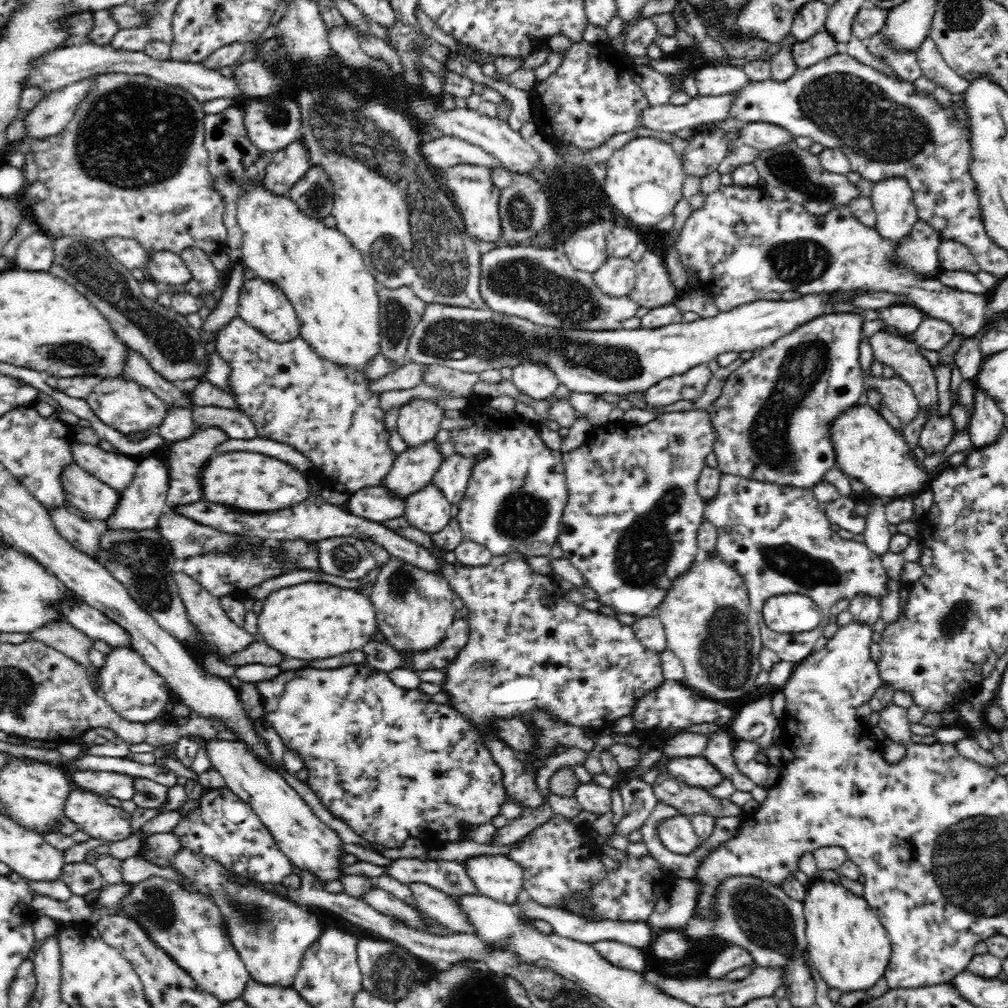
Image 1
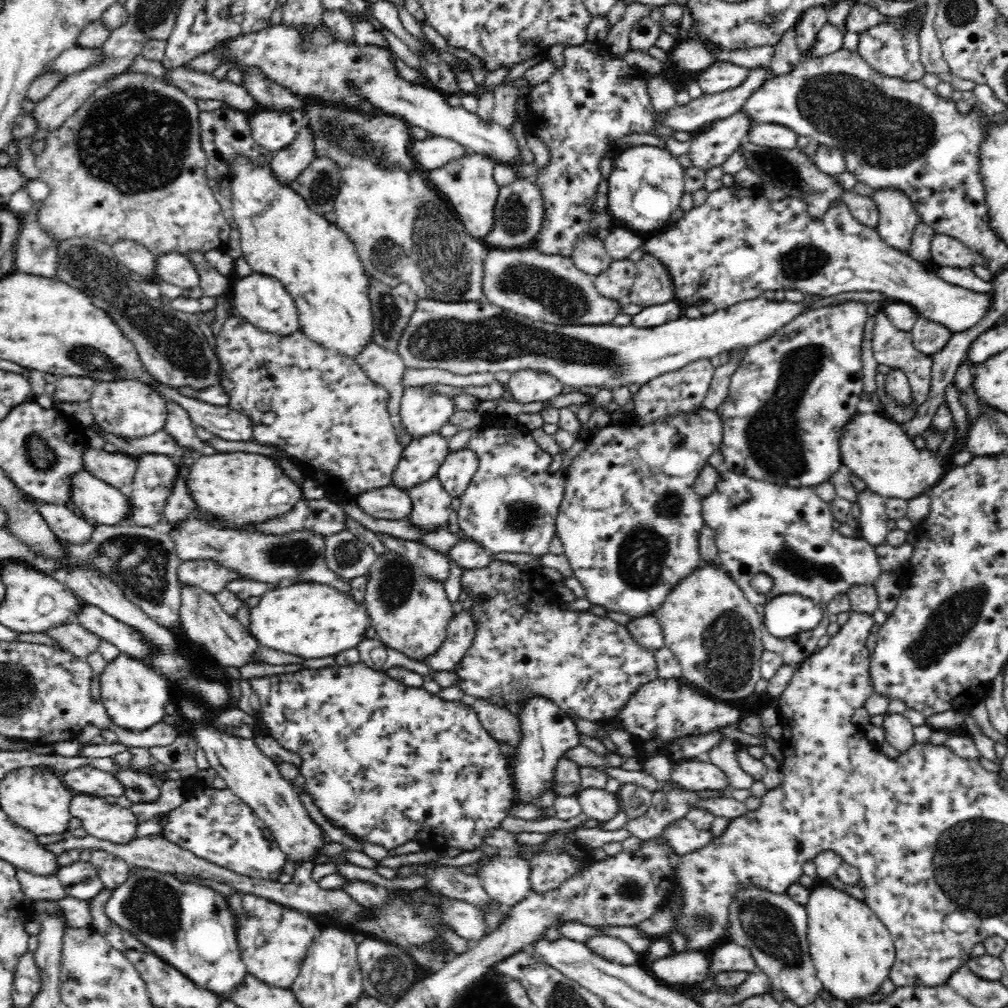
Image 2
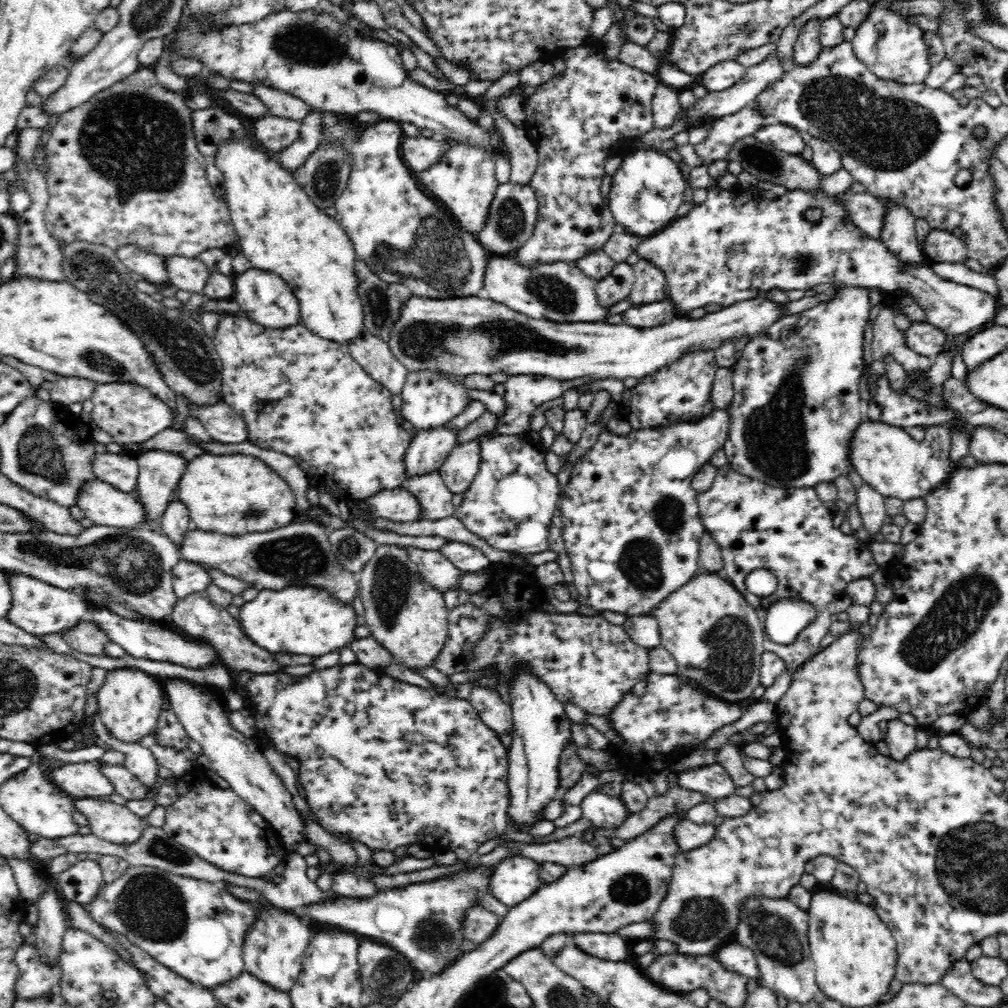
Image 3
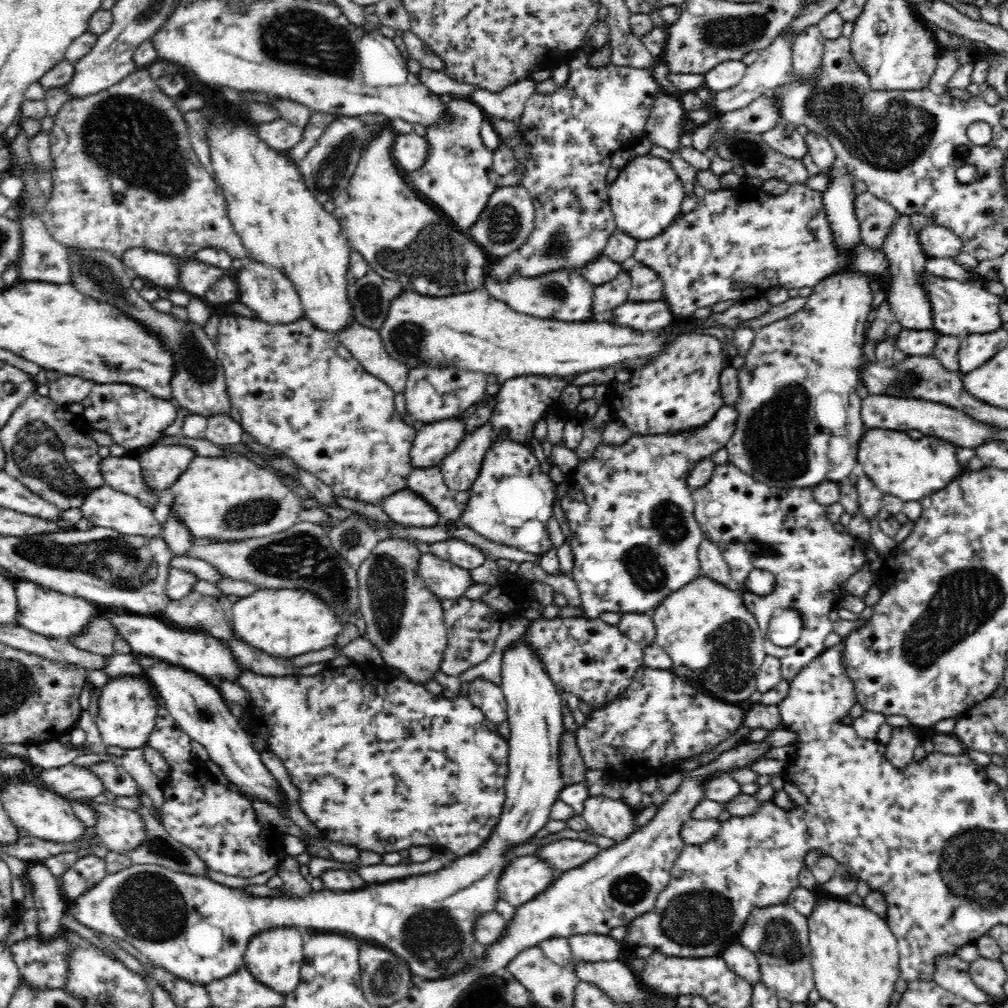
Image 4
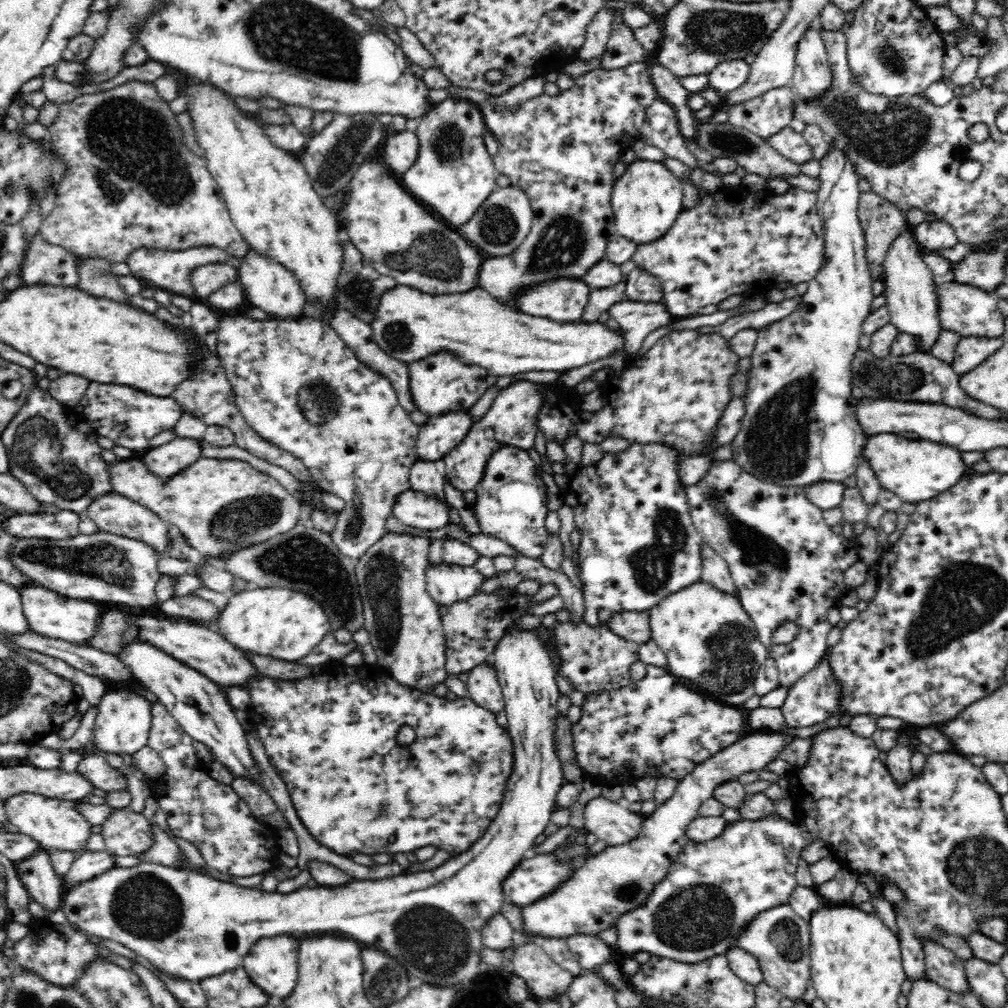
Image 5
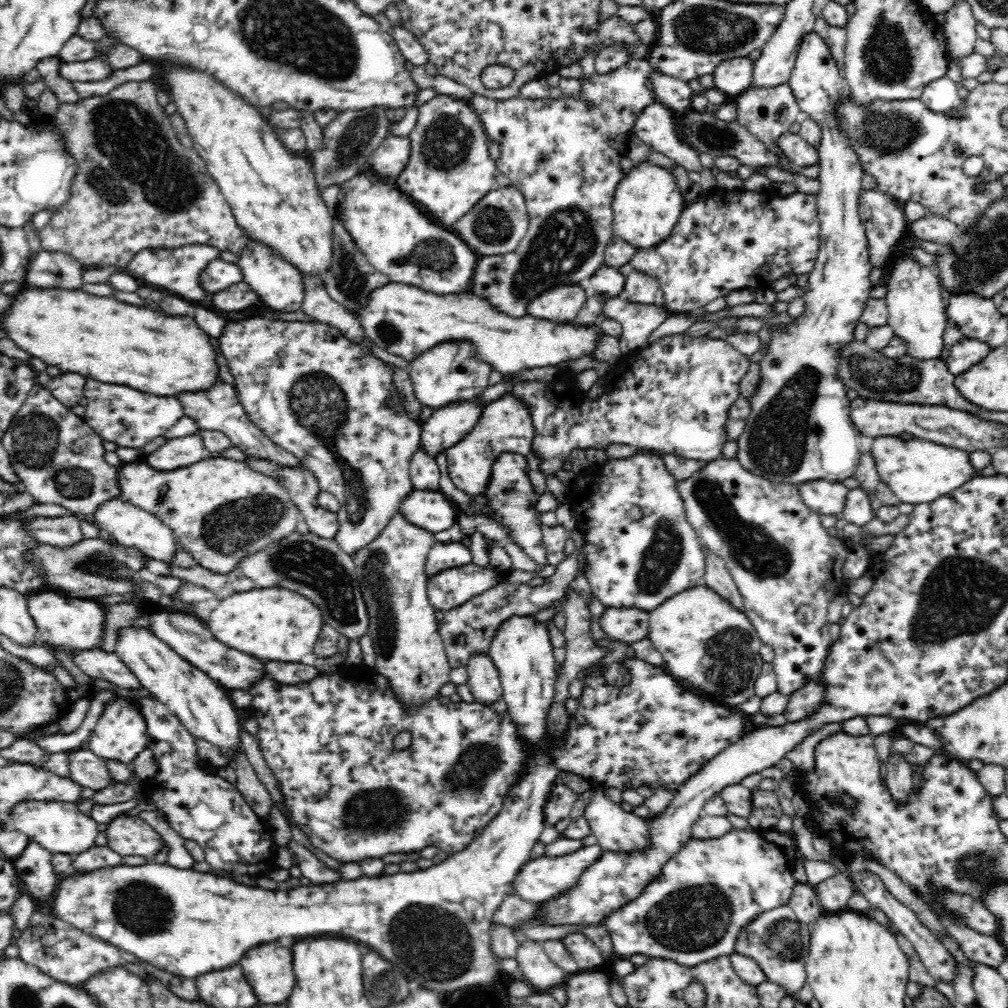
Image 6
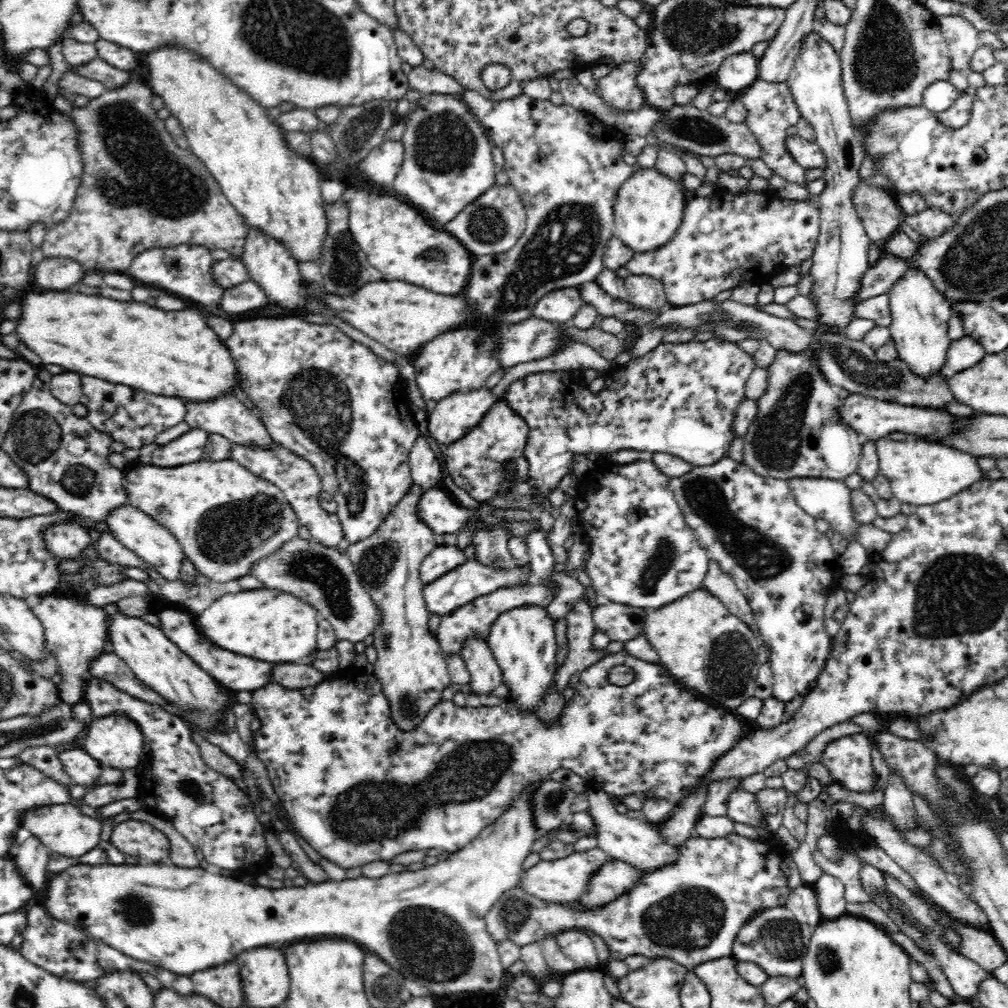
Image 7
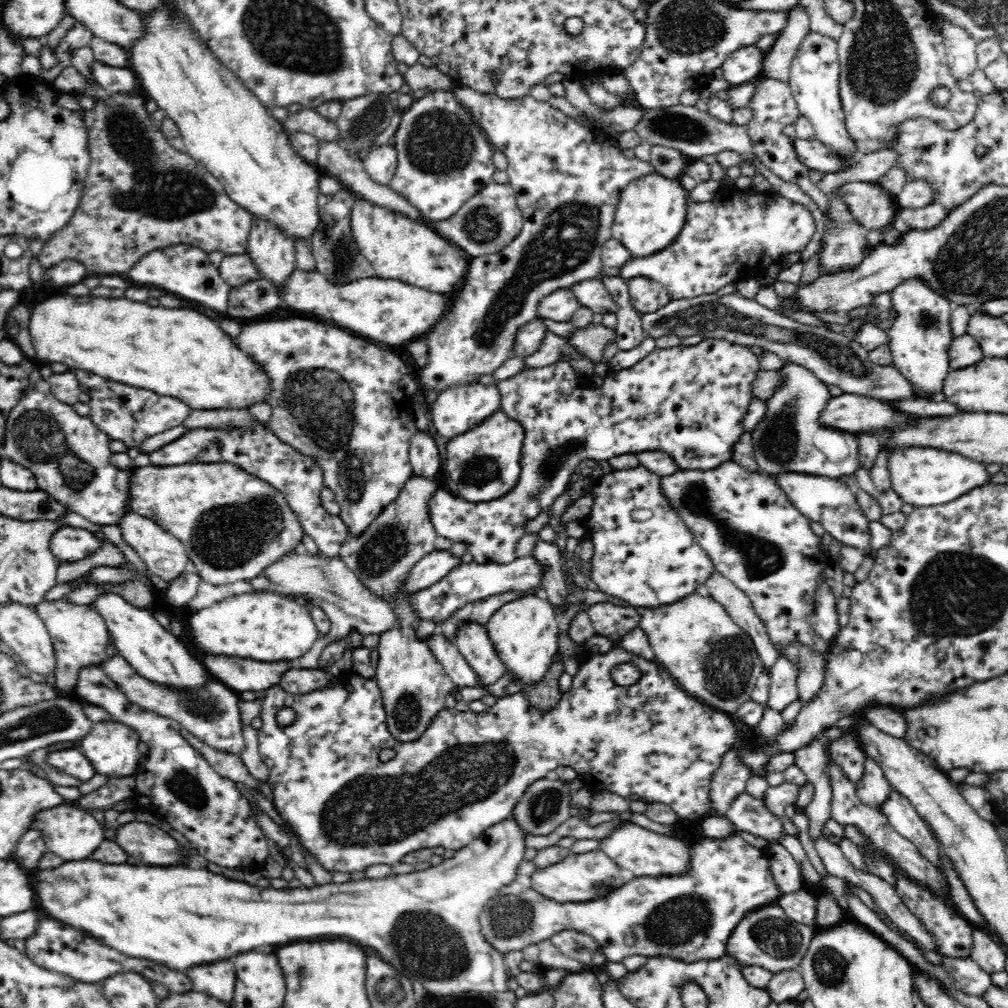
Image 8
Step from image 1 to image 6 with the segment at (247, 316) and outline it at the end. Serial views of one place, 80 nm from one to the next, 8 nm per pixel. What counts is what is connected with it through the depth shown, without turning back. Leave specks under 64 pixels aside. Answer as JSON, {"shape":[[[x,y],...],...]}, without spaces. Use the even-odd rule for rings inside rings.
{"shape":[[[250,241],[244,252],[240,254],[237,265],[242,273],[242,280],[256,293],[259,304],[268,307],[270,311],[291,313],[301,310],[305,295],[302,273],[288,261],[280,259],[274,250],[264,244]]]}

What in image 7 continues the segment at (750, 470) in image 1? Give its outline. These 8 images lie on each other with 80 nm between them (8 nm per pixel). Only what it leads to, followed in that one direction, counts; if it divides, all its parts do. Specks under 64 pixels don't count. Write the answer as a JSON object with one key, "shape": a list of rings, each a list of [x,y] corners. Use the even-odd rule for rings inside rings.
{"shape":[[[811,32],[804,37],[794,66],[790,71],[787,85],[790,87],[798,110],[802,118],[806,119],[815,130],[815,142],[818,143],[820,151],[824,153],[824,191],[820,196],[819,208],[819,238],[813,254],[812,266],[809,274],[812,277],[812,288],[808,296],[816,306],[819,323],[818,328],[810,331],[818,333],[836,333],[846,336],[844,329],[856,319],[858,302],[855,296],[859,293],[864,273],[868,268],[869,247],[871,241],[867,232],[856,213],[856,206],[852,203],[852,195],[856,188],[862,183],[860,167],[865,159],[862,143],[852,128],[852,119],[848,108],[848,101],[844,94],[842,67],[839,54],[828,41],[824,40],[818,33]],[[808,346],[802,352],[790,352],[776,348],[774,361],[766,368],[768,388],[756,398],[758,412],[746,430],[743,440],[742,462],[756,474],[773,479],[815,479],[841,480],[854,474],[858,468],[862,447],[868,442],[848,423],[841,420],[840,409],[843,399],[821,373],[817,366],[817,352]]]}

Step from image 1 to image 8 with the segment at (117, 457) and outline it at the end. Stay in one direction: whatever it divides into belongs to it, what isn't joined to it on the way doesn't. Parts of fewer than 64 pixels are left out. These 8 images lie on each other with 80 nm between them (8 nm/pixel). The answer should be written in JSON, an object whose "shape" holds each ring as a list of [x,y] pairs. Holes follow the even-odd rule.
{"shape":[[[200,462],[168,468],[136,467],[131,469],[129,487],[128,507],[158,523],[180,540],[191,560],[191,568],[210,584],[232,584],[262,575],[262,570],[268,564],[301,545],[300,540],[305,533],[285,494],[230,462]]]}

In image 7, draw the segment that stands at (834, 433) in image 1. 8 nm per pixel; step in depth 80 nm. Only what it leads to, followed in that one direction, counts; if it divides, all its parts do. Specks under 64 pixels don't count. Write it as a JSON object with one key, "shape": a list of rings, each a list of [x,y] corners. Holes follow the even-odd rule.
{"shape":[[[882,437],[875,440],[874,445],[879,459],[879,473],[888,479],[893,496],[912,507],[936,504],[940,500],[952,498],[956,492],[984,477],[973,455],[941,442],[920,438],[897,441]]]}

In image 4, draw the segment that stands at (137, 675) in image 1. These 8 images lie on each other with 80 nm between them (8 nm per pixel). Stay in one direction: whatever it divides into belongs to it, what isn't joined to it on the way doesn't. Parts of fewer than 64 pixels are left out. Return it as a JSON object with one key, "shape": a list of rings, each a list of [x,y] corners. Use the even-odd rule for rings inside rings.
{"shape":[[[116,675],[100,690],[98,696],[99,716],[96,725],[105,745],[120,746],[120,748],[144,747],[146,740],[154,732],[158,716],[158,693],[144,676]]]}

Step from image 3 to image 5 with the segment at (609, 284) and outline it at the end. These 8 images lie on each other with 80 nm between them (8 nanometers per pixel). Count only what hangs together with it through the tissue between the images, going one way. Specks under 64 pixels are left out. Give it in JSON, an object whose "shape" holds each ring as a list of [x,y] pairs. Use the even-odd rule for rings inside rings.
{"shape":[[[623,277],[615,284],[612,284],[612,286],[591,288],[588,306],[586,306],[586,310],[584,310],[582,322],[597,322],[599,316],[603,312],[609,311],[614,304],[620,304],[619,302],[626,301],[626,285],[626,279]]]}

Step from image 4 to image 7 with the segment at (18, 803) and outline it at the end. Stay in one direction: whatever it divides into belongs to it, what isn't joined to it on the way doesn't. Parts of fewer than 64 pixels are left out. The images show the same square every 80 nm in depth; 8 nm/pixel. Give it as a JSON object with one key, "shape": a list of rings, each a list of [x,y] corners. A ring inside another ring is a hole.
{"shape":[[[78,803],[54,804],[28,808],[20,816],[20,827],[30,831],[46,847],[50,854],[77,858],[98,846],[100,829],[103,823],[99,819],[83,814]]]}

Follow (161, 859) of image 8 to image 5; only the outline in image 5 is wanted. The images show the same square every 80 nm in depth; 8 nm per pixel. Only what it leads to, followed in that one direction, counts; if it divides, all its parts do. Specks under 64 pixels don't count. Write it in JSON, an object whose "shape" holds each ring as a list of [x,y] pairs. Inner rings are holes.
{"shape":[[[112,807],[108,818],[100,825],[100,834],[111,854],[138,855],[152,844],[151,824],[142,813]]]}

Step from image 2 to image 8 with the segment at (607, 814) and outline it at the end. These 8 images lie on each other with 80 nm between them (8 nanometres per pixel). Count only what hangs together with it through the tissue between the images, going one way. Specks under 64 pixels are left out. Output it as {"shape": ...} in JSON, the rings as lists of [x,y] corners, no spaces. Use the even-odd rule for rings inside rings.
{"shape":[[[620,820],[613,830],[599,840],[599,848],[619,867],[632,870],[634,876],[662,876],[662,874],[680,874],[688,868],[688,841],[648,830],[633,822]]]}

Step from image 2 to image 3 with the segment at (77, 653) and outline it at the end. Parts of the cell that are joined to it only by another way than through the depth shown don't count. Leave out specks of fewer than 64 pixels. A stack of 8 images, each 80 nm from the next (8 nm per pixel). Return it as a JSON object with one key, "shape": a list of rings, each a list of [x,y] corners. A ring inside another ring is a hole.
{"shape":[[[88,619],[66,628],[60,636],[74,651],[87,655],[103,655],[104,646],[110,642],[106,633]]]}

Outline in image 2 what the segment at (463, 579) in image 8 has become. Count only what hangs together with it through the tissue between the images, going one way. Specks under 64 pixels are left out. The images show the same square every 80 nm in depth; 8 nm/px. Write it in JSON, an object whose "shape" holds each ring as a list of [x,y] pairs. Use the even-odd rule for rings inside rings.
{"shape":[[[374,532],[385,546],[401,558],[418,565],[433,582],[444,582],[450,574],[449,556],[431,549],[422,542],[396,538],[384,532]]]}

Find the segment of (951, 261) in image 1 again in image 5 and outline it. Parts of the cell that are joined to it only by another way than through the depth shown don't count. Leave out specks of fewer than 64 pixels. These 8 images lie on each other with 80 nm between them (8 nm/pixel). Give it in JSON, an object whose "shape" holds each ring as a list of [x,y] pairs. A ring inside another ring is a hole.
{"shape":[[[929,217],[923,224],[912,227],[920,248],[928,253],[936,253],[955,247],[959,241],[954,229],[945,222]]]}

